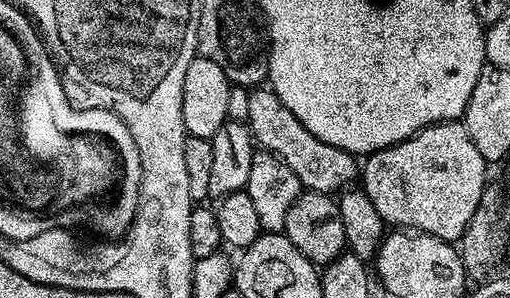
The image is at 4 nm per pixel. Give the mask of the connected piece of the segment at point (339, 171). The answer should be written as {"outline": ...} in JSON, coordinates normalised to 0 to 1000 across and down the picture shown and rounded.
{"outline":[[[529,299],[490,309],[488,379],[480,409],[492,430],[492,463],[514,503],[535,510],[543,530],[559,540],[559,554],[567,554],[567,567],[575,567],[575,581],[582,581],[588,631],[649,654],[686,631],[694,617],[688,611],[694,601],[698,611],[706,584],[708,560],[698,523],[676,500],[661,500],[661,487],[645,487],[614,460],[614,446],[606,446],[606,433],[598,433],[598,419],[590,419],[590,406],[582,406],[582,393],[575,393],[559,352],[551,352],[547,329]]]}

